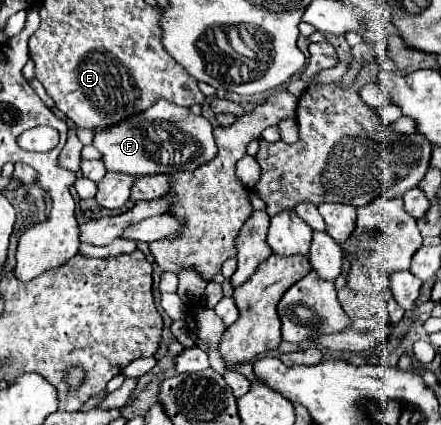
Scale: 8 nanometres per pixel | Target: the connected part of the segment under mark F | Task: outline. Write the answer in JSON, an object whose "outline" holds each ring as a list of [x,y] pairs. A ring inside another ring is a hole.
{"outline":[[[167,100],[155,102],[149,110],[141,112],[139,116],[133,116],[131,120],[125,120],[123,124],[117,124],[115,128],[107,128],[107,132],[95,132],[93,146],[103,154],[105,168],[115,168],[117,172],[135,172],[137,176],[147,174],[175,174],[179,170],[195,170],[217,154],[217,144],[213,138],[213,128],[203,116],[195,116],[189,108],[177,106]]]}

